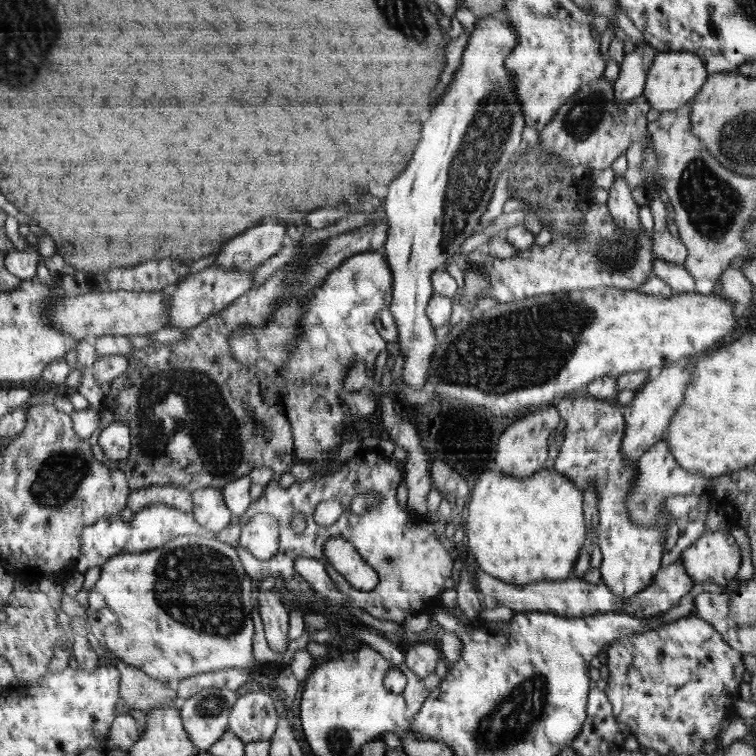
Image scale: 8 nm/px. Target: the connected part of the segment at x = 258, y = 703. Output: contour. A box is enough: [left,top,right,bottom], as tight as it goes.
[230,693,282,742]

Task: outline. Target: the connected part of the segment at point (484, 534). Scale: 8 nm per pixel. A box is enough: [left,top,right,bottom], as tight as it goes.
[465,466,588,586]

